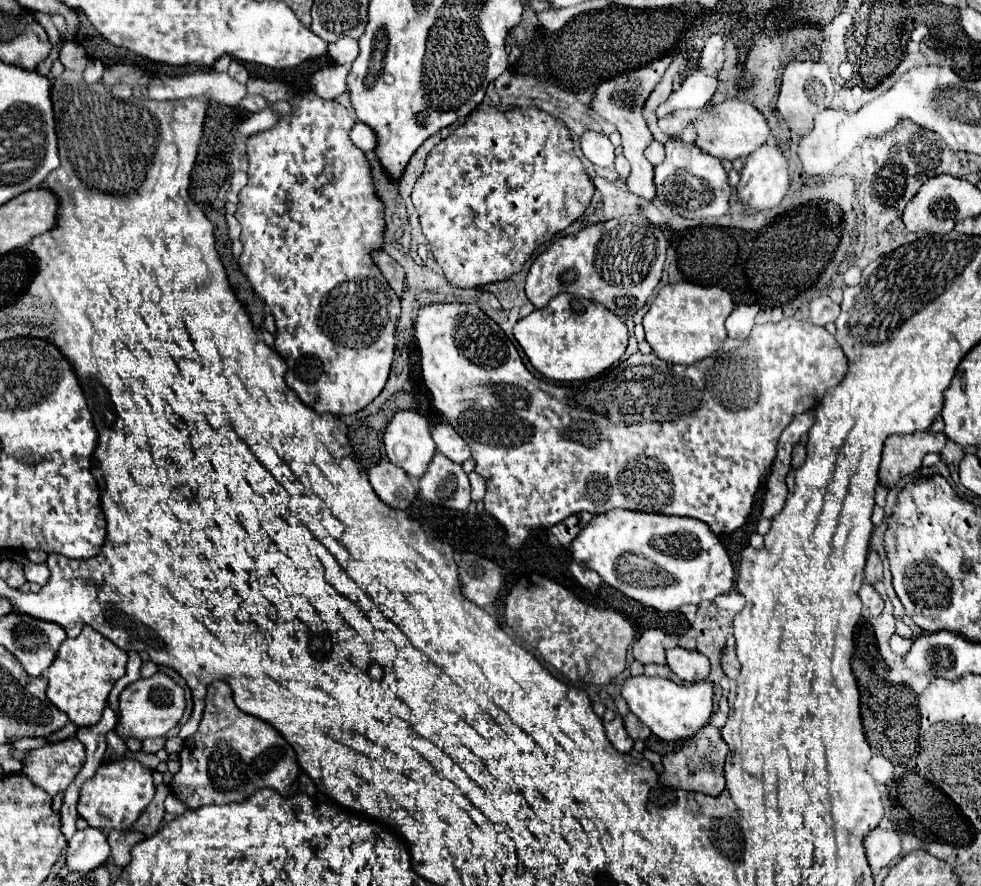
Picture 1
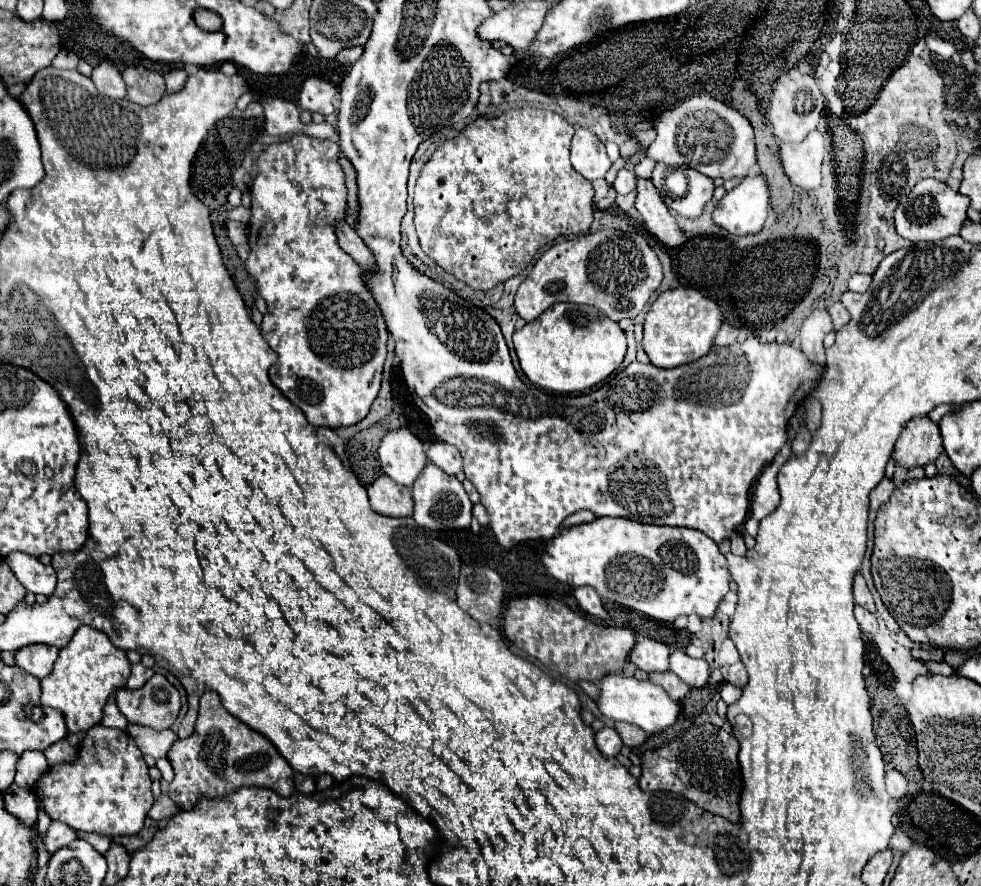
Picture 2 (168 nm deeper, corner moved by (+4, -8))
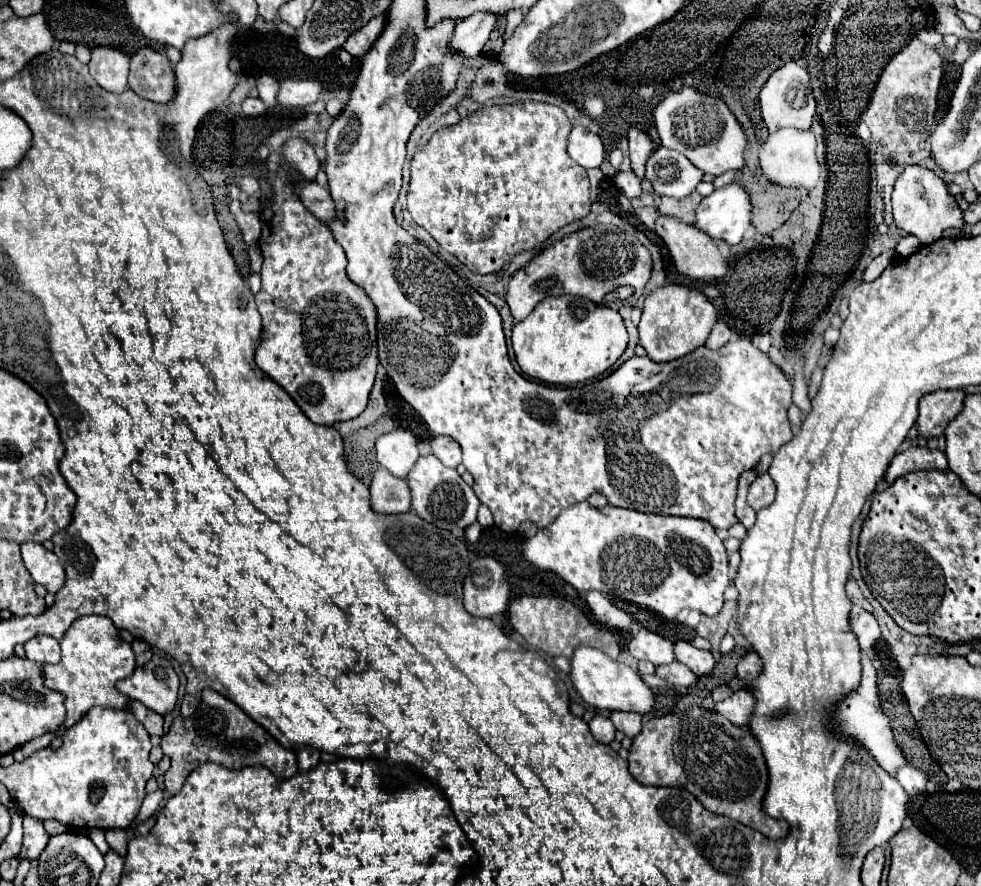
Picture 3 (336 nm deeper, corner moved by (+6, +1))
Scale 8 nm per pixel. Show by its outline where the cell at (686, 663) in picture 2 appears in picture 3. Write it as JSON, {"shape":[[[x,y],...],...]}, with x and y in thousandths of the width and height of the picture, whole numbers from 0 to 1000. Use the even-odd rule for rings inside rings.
{"shape":[[[700,723],[688,726],[688,742],[696,751],[700,751],[708,762],[723,762],[729,753],[729,744],[727,744],[725,735],[710,733]]]}

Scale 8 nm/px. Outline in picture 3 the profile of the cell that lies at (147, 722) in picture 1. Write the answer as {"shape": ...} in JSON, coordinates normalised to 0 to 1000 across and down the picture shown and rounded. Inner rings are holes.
{"shape":[[[156,739],[152,748],[140,753],[134,764],[119,771],[119,778],[131,789],[140,789],[162,807],[176,802],[182,780],[182,762],[166,739]]]}

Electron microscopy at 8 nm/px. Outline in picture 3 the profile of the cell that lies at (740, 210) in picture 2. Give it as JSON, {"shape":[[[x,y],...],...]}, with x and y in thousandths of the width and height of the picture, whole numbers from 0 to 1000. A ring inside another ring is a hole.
{"shape":[[[751,207],[729,213],[710,231],[706,254],[727,270],[743,277],[755,274],[757,263],[766,256],[766,227],[761,216]]]}

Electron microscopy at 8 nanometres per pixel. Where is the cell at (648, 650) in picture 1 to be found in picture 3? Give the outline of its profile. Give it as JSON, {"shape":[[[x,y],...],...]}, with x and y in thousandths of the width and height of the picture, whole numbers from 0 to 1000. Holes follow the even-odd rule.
{"shape":[[[651,710],[651,714],[645,717],[645,721],[639,723],[639,733],[651,746],[657,744],[657,746],[664,746],[668,751],[688,746],[686,726],[678,719],[674,719],[674,717],[660,712],[660,710]]]}

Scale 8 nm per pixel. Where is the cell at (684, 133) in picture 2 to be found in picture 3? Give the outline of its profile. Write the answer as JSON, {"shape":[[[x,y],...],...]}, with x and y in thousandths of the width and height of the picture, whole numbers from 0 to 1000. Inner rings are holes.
{"shape":[[[698,98],[684,105],[668,123],[668,143],[676,166],[688,168],[698,175],[710,191],[721,198],[735,198],[745,191],[757,188],[757,170],[761,164],[757,143],[751,139],[743,121],[729,109],[721,109],[710,100]]]}

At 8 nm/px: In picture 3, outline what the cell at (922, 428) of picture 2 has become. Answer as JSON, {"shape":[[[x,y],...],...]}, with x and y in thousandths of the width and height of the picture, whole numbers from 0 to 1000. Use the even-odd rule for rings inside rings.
{"shape":[[[965,439],[965,441],[951,441],[939,448],[937,453],[937,471],[935,482],[941,493],[957,493],[969,473],[973,473],[984,453],[982,439]]]}

